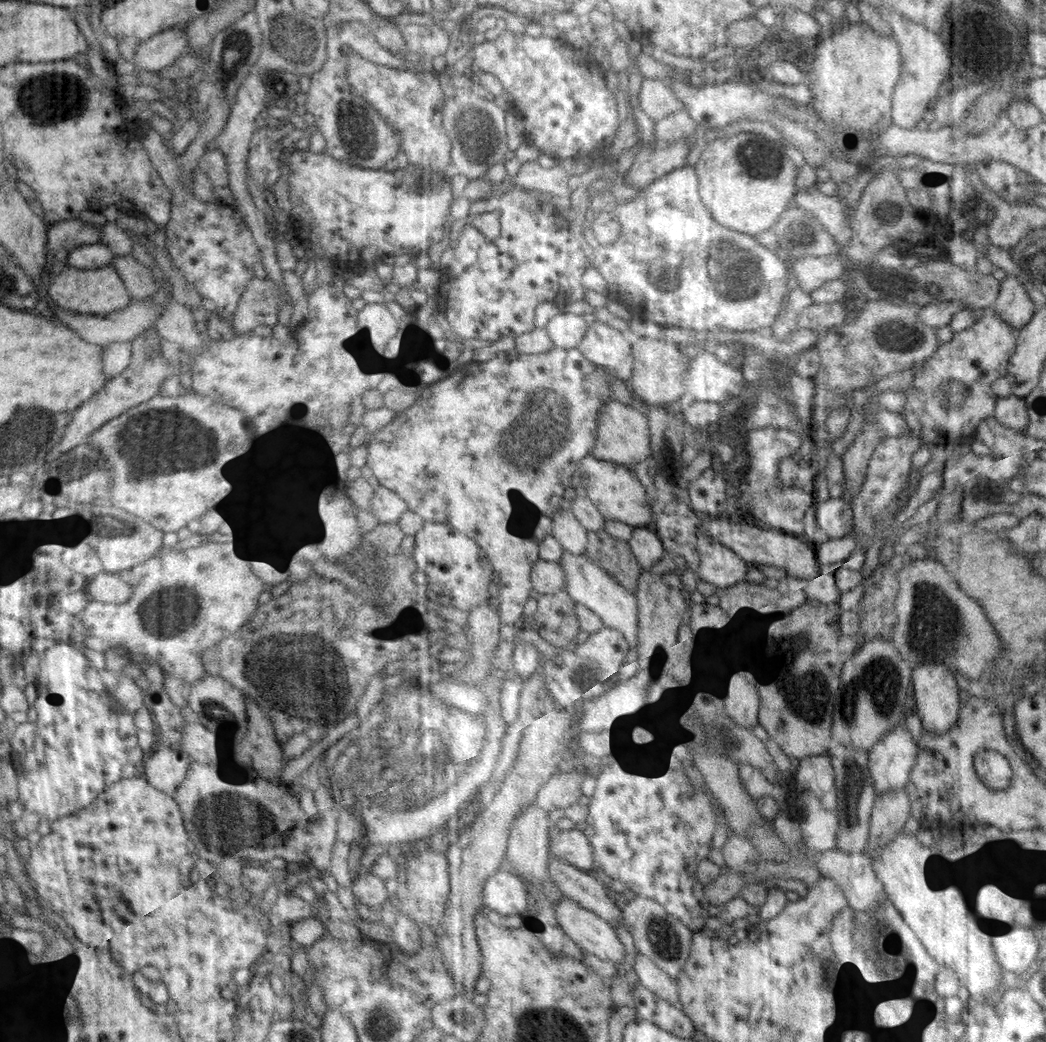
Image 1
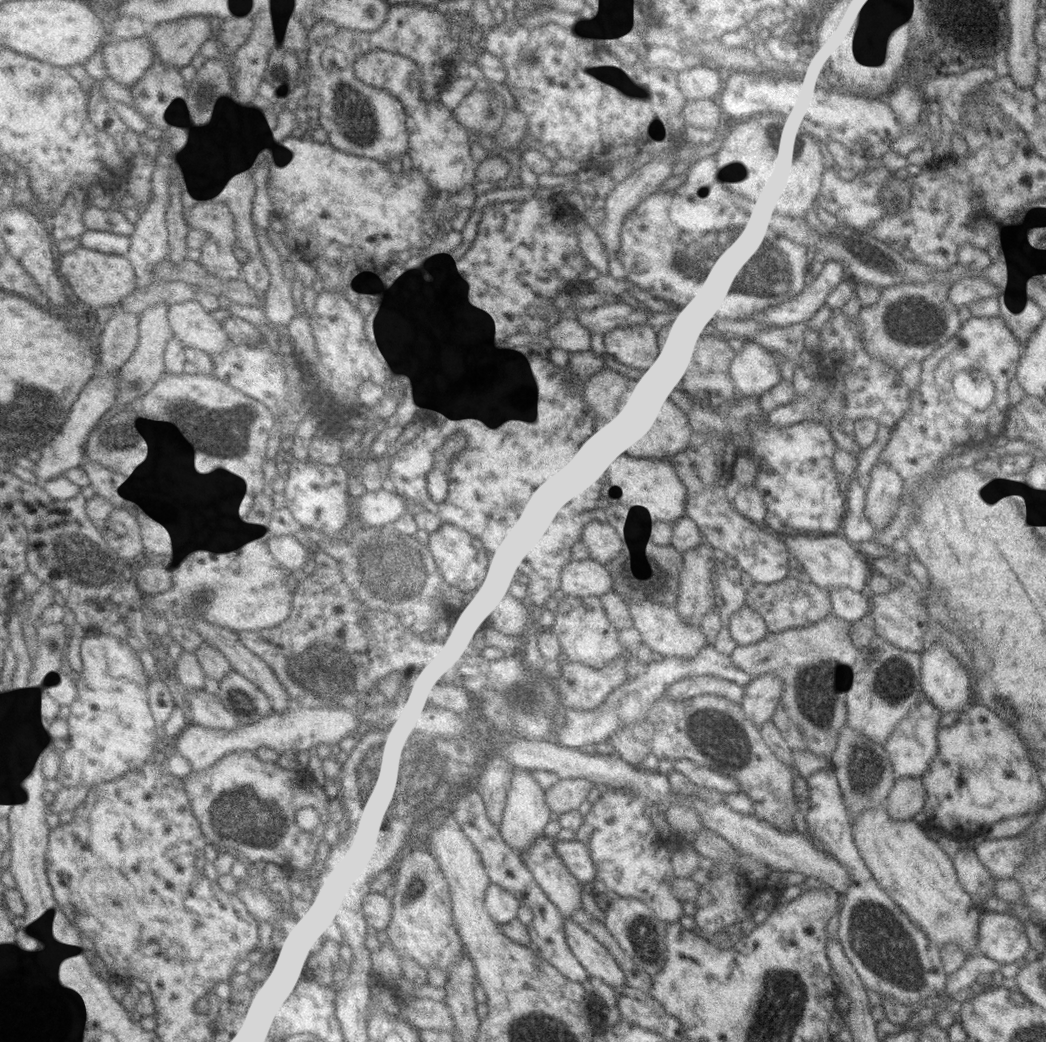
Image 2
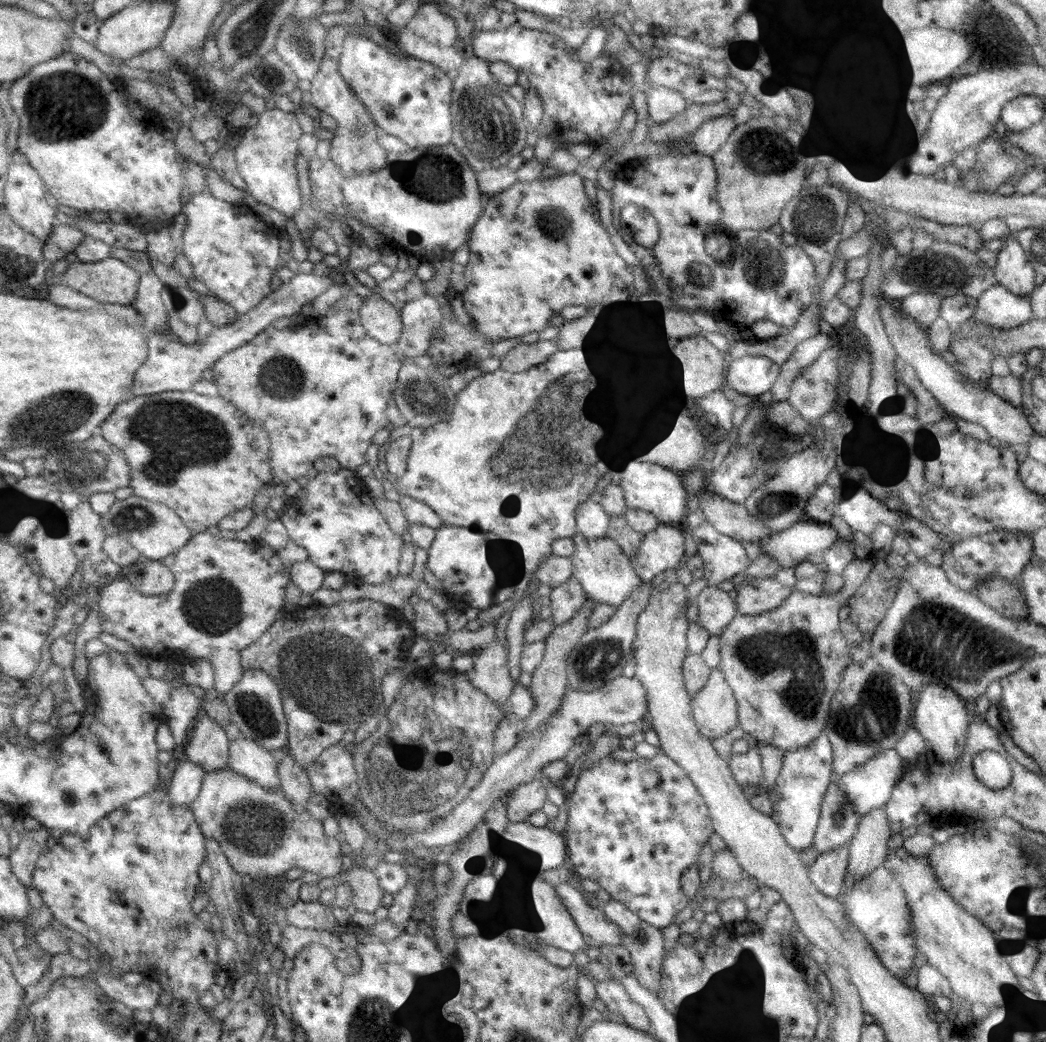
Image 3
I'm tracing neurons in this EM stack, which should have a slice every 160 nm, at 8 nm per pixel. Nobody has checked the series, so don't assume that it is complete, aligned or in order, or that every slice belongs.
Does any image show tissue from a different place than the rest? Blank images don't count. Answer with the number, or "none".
none

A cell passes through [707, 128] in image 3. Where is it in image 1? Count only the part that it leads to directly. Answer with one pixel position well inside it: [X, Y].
[648, 165]

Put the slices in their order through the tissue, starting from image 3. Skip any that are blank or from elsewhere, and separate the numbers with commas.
3, 1, 2

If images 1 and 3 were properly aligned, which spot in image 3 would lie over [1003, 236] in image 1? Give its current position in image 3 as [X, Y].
[1001, 219]

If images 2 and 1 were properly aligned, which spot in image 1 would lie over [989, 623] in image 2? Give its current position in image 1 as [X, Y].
[974, 611]

